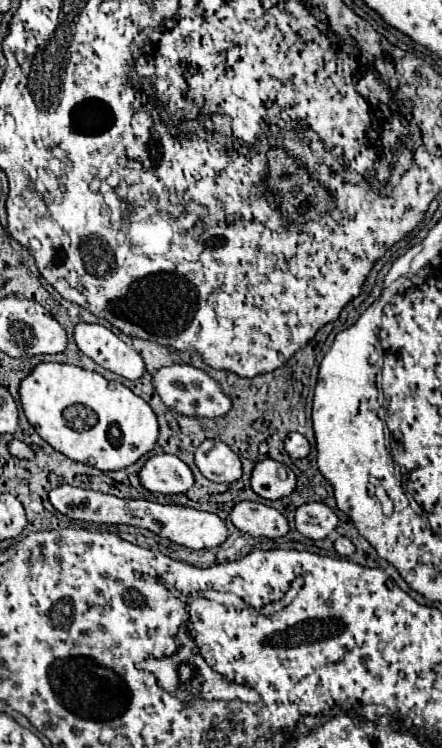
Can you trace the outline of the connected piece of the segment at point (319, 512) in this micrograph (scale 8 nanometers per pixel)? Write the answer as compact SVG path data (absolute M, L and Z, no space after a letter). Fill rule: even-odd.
M308 502L296 508L296 530L310 540L326 538L338 526L338 516L324 502Z

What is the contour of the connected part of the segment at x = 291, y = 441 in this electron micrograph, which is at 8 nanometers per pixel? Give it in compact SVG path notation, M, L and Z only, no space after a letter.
M290 432L290 434L286 436L284 448L286 448L286 452L288 452L288 456L290 456L292 460L304 458L304 456L308 456L308 452L310 452L308 440L306 440L302 434L298 434L298 432Z

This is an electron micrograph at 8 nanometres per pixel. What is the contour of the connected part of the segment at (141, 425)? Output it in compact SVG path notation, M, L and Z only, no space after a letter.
M42 362L20 384L20 402L34 430L58 452L70 460L96 466L100 470L122 470L138 462L156 444L158 422L152 408L120 382L108 382L104 376L74 364Z

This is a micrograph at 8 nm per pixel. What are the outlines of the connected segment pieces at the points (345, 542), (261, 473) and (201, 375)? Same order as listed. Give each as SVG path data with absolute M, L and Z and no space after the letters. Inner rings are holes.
M340 536L336 542L334 542L334 548L340 556L352 556L354 554L354 546L352 542L346 538L346 536Z
M262 460L252 470L250 486L266 500L280 500L296 488L296 476L276 460Z
M194 364L164 366L152 374L152 384L156 394L168 408L174 408L178 414L190 418L218 418L228 414L228 410L232 408L232 396L222 390L222 384Z

